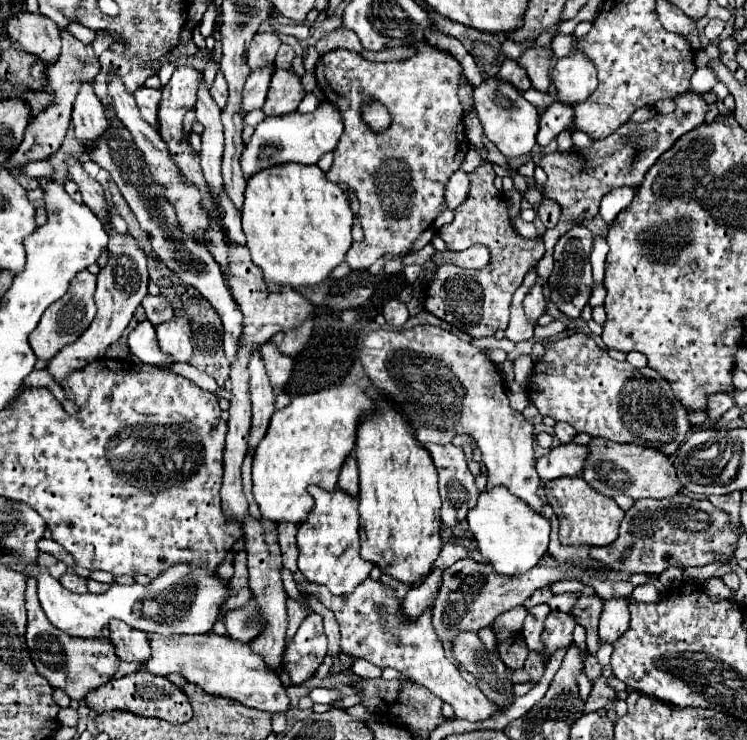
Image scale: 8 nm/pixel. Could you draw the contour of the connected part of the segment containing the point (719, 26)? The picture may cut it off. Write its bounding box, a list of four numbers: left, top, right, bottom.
[705,19,725,41]

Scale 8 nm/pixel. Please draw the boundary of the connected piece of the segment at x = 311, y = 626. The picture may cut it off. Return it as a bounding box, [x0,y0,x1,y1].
[281,613,327,685]

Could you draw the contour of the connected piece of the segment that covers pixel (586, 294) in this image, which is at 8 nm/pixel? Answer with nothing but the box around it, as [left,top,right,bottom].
[549,227,593,319]

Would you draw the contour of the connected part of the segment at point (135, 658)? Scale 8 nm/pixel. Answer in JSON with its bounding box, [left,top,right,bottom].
[109,619,151,665]

